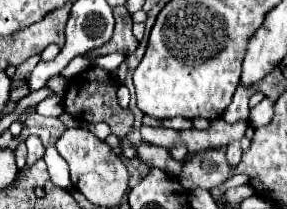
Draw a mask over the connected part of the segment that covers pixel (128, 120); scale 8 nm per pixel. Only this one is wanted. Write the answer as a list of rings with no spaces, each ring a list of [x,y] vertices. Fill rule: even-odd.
[[[89,67],[87,71],[83,71],[87,77],[81,77],[77,81],[73,81],[65,93],[65,99],[63,99],[63,105],[65,105],[65,111],[69,115],[73,115],[75,119],[79,121],[87,121],[87,123],[99,123],[99,121],[105,121],[109,127],[111,127],[111,133],[117,135],[117,137],[127,137],[127,133],[133,129],[133,113],[131,109],[123,109],[119,107],[117,99],[115,99],[115,93],[117,93],[117,87],[119,83],[111,79],[111,75],[101,69],[101,67]]]

